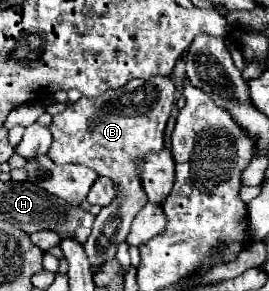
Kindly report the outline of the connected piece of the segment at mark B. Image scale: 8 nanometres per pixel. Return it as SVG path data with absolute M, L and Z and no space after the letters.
M150 77L150 79L130 79L124 87L110 89L96 99L82 97L74 105L66 107L66 111L62 111L60 115L54 115L54 121L50 125L52 137L54 137L52 147L48 151L50 159L54 159L54 163L58 163L58 165L62 165L62 163L82 163L82 165L94 169L98 175L104 175L104 177L112 179L114 189L116 189L114 201L108 207L102 207L102 211L98 213L98 217L94 221L92 235L84 243L84 249L88 253L88 259L90 259L92 267L98 267L98 265L102 265L104 261L108 261L116 255L116 245L126 239L126 235L130 231L130 223L136 217L138 209L142 209L148 203L138 167L146 159L146 153L158 153L158 151L164 149L164 129L166 129L166 121L170 117L172 105L174 105L174 83L172 83L172 79L170 77Z

